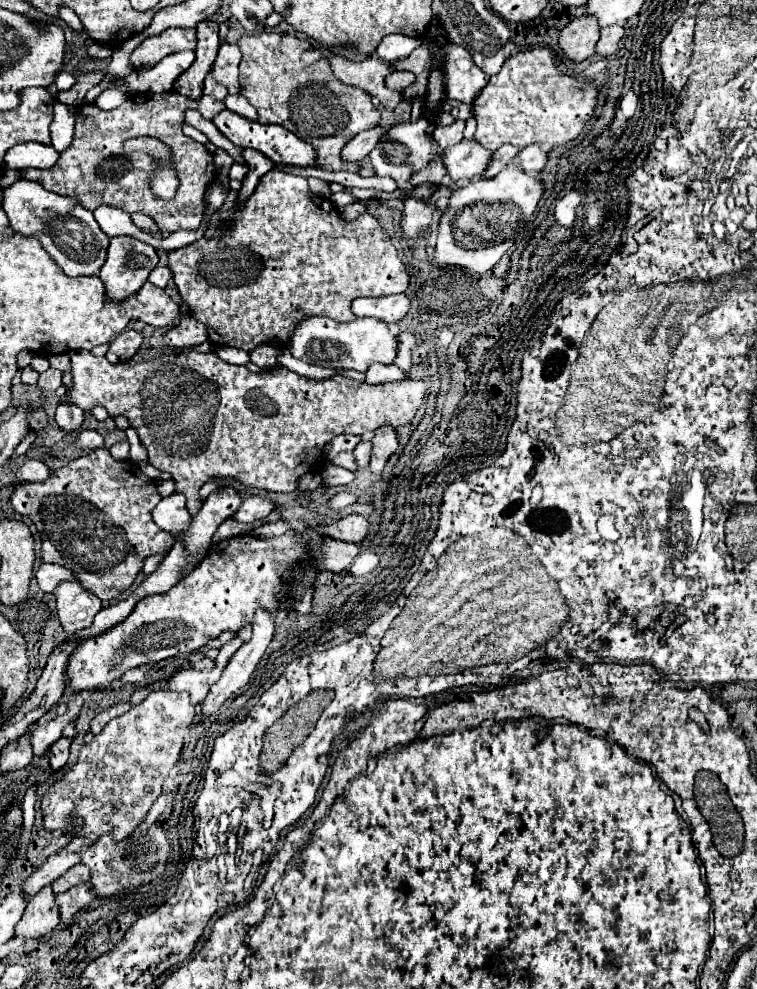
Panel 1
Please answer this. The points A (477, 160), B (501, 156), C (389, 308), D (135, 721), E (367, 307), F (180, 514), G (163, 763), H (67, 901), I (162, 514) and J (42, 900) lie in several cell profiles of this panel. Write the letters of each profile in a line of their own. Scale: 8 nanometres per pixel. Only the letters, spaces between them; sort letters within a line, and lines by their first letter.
A
B
C E
D G
F I
H
J

